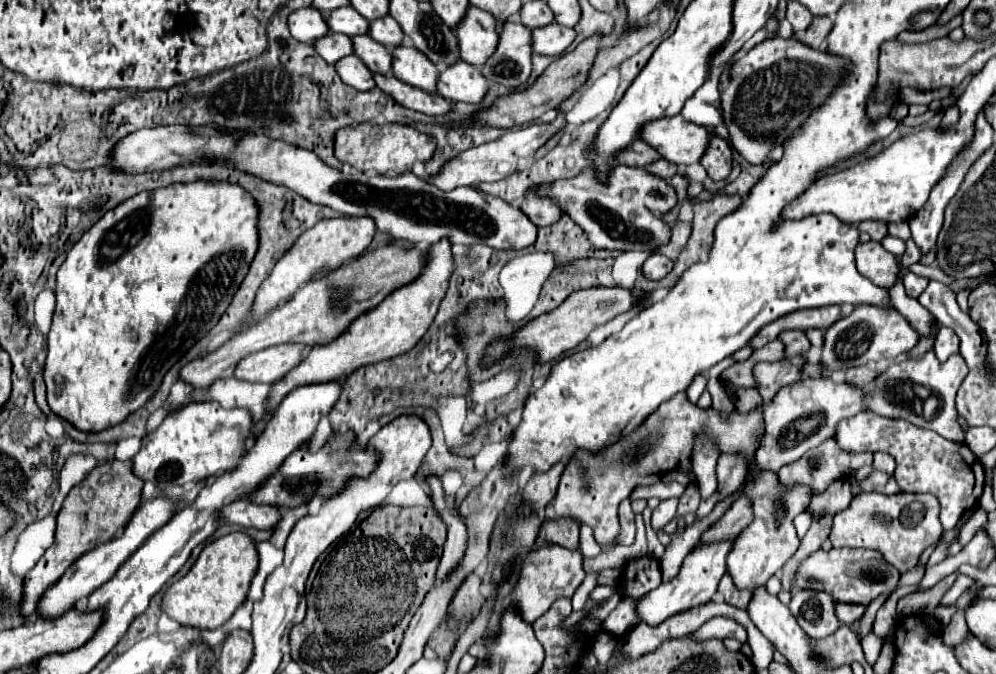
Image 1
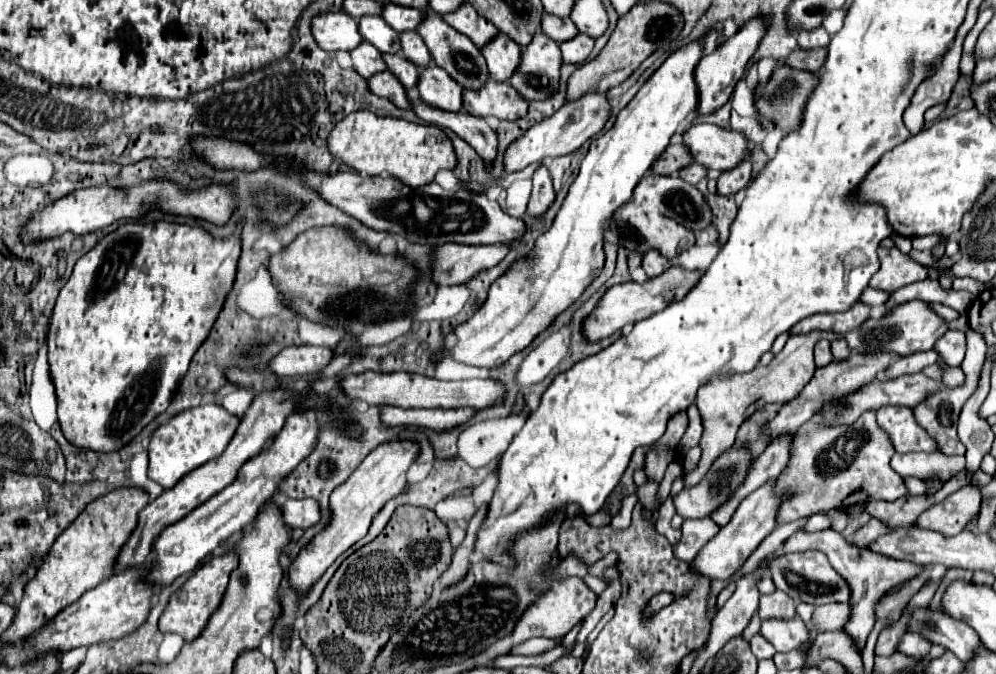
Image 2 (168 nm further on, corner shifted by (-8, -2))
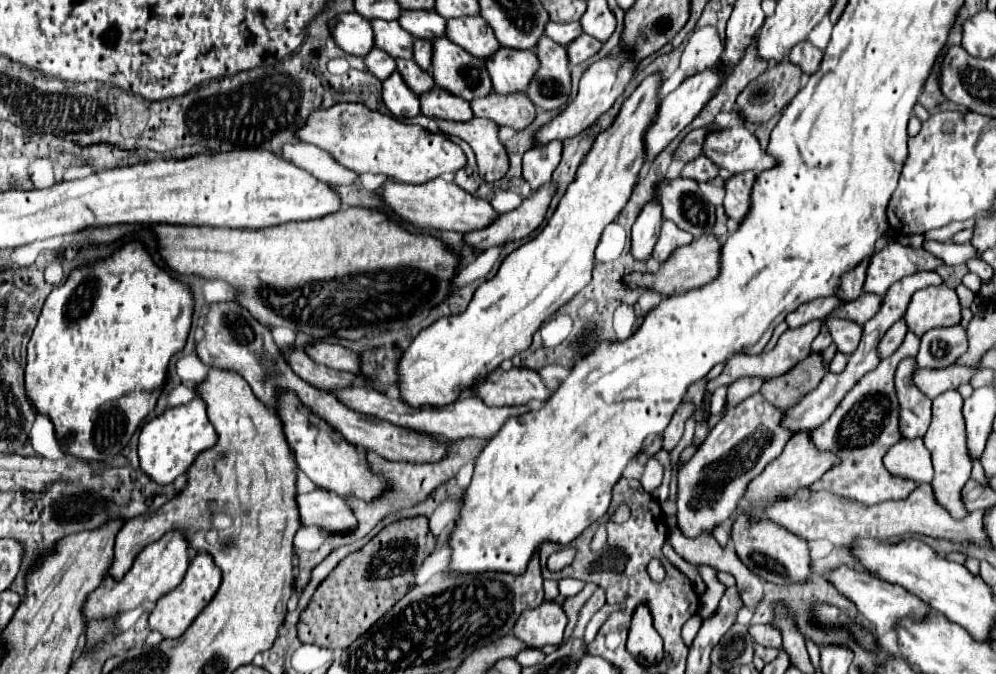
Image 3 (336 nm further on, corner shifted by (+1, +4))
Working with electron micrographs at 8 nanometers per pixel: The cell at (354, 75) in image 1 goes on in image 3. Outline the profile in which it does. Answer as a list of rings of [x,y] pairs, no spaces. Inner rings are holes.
[[[397,71],[383,81],[383,101],[389,107],[389,111],[399,119],[411,119],[421,113],[419,97],[413,95],[413,91],[409,91],[409,87]]]

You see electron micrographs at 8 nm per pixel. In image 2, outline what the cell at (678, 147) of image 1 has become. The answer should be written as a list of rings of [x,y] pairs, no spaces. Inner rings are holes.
[[[698,123],[686,129],[682,143],[690,149],[696,163],[718,171],[736,167],[748,149],[748,139],[742,133],[726,131],[710,123]]]

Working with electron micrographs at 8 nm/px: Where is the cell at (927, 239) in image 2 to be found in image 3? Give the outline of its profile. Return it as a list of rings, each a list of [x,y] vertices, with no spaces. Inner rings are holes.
[[[975,218],[962,222],[949,223],[949,225],[941,227],[941,229],[927,231],[927,233],[925,233],[925,239],[927,239],[927,241],[929,241],[929,239],[933,239],[933,241],[949,241],[957,231],[961,231],[961,229],[971,229],[974,224]]]

